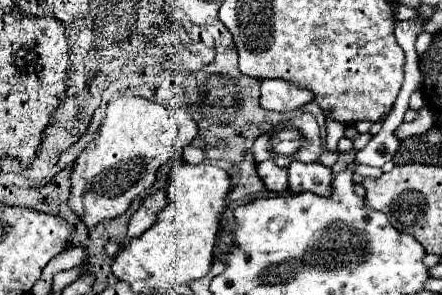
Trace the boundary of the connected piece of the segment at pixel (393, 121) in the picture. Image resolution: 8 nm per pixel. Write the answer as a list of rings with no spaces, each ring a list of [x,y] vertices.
[[[399,92],[393,112],[387,116],[387,120],[383,124],[383,130],[379,134],[375,134],[373,140],[363,150],[357,152],[355,163],[382,168],[385,163],[392,160],[399,148],[399,140],[395,138],[393,132],[403,122],[403,114],[409,108],[409,96],[411,94]]]

